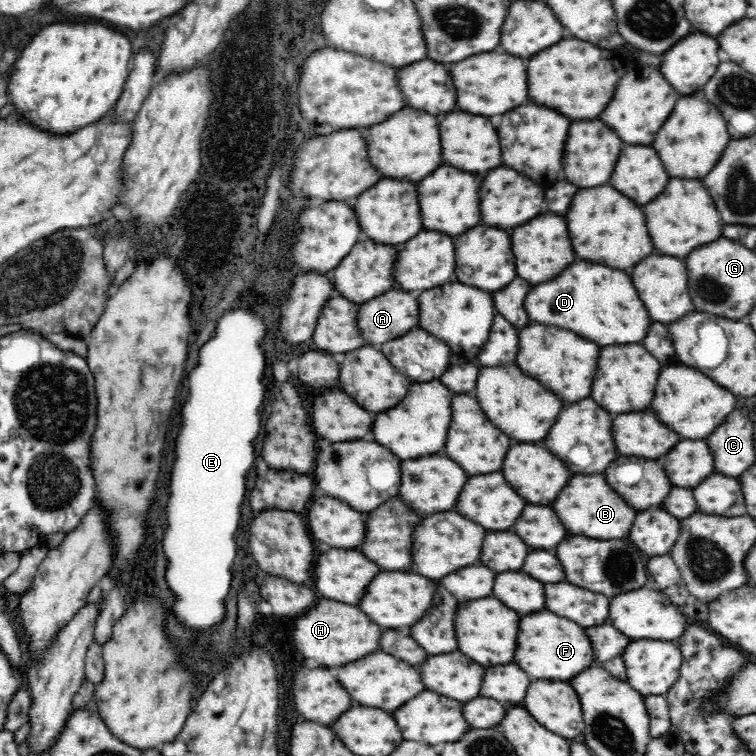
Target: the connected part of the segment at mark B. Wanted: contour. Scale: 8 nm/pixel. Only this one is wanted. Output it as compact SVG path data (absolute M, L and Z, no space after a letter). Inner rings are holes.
M590 474L590 476L574 476L564 488L562 494L552 502L552 508L556 510L558 518L566 526L570 534L580 534L580 536L590 536L590 538L600 538L600 540L614 540L622 538L630 532L634 524L636 510L630 508L604 480L600 474Z

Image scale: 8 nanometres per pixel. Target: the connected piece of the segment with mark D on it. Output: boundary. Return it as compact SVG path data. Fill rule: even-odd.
M574 262L558 278L550 282L542 282L538 286L531 286L532 290L524 298L524 309L532 323L558 326L576 332L590 342L600 346L608 344L630 344L640 342L646 336L646 328L650 328L650 316L642 306L638 292L628 274L622 270L612 270L600 264L590 262ZM594 296L594 298L592 298ZM592 304L602 304L594 306ZM610 304L612 306L610 306Z

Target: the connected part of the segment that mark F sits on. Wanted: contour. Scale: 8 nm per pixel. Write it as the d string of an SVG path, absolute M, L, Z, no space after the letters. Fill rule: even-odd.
M542 610L536 614L528 614L520 620L518 648L514 654L514 662L522 670L526 670L530 678L570 680L572 676L582 672L586 666L594 664L594 656L592 656L592 648L582 626Z

